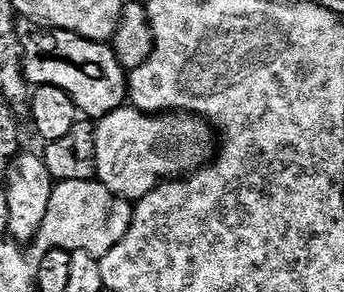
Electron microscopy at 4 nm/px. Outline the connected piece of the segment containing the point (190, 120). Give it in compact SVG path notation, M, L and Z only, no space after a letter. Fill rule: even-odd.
M126 104L120 110L111 112L105 118L100 119L95 126L97 132L97 140L95 144L97 156L97 176L96 181L103 183L106 188L113 194L117 194L120 198L128 198L130 200L140 200L143 196L150 194L152 190L156 190L162 182L166 180L181 180L191 174L196 174L203 166L209 165L213 161L219 150L219 138L215 133L212 125L206 119L195 114L183 114L180 112L170 112L168 114L144 114L143 111L134 108L132 105Z

